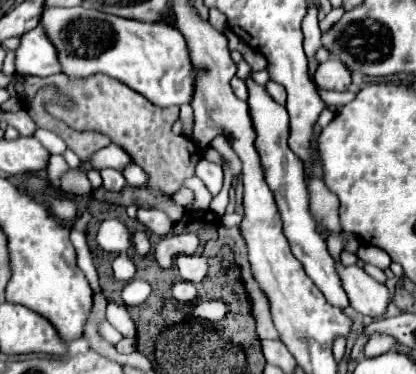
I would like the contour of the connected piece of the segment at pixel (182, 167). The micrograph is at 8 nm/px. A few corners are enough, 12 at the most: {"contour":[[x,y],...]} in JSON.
{"contour":[[22,77],[26,97],[58,87],[58,119],[100,131],[174,195],[202,151],[160,109],[124,83]]}

